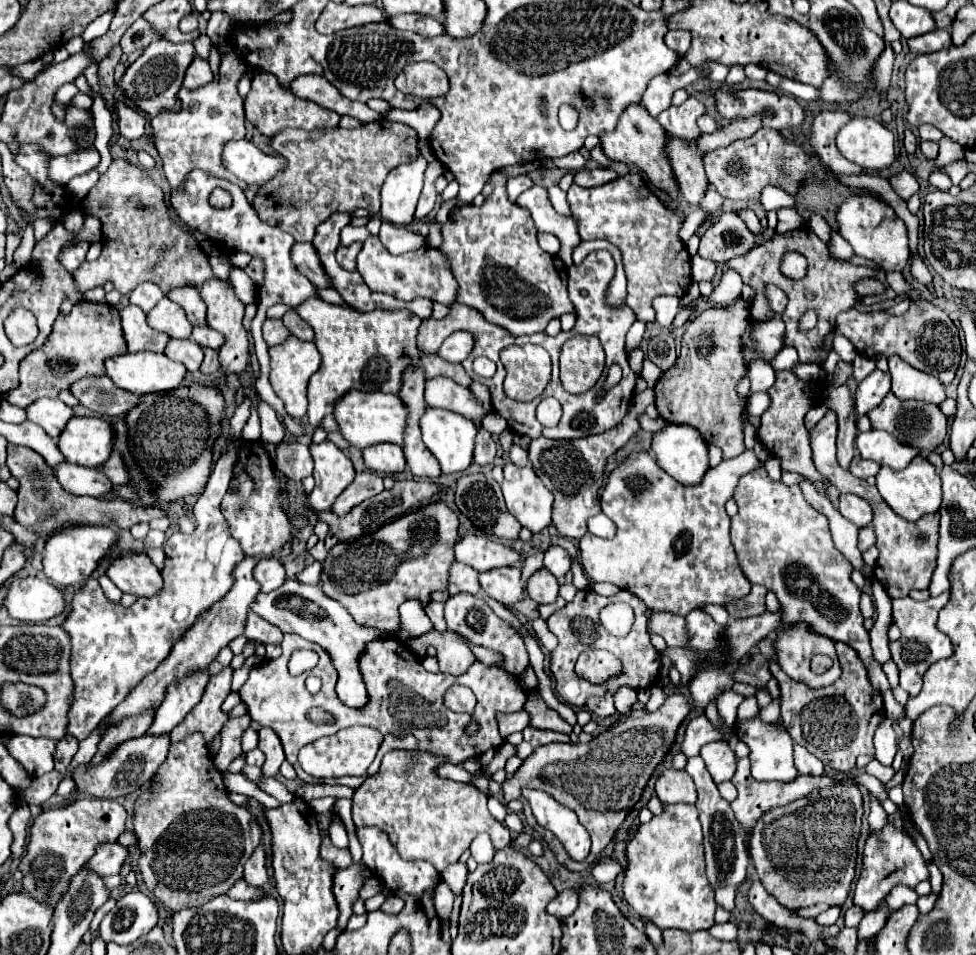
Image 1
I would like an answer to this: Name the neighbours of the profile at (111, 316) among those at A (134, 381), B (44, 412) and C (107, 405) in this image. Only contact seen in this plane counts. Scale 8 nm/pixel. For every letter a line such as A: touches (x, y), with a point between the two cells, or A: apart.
A: touches (109, 358)
B: touches (41, 398)
C: touches (83, 376)

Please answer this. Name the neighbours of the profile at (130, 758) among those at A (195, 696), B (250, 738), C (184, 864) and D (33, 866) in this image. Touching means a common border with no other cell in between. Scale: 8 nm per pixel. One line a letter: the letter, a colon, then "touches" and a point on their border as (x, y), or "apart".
A: touches (156, 735)
B: apart
C: touches (160, 765)
D: touches (98, 797)

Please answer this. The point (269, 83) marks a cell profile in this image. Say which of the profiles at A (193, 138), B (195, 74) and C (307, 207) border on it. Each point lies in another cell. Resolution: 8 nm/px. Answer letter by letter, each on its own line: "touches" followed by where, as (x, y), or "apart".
A: touches (244, 110)
B: apart
C: touches (302, 129)

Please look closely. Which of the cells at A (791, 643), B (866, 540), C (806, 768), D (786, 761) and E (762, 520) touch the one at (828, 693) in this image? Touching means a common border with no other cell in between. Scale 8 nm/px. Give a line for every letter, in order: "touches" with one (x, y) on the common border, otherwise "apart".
A: touches (806, 683)
B: apart
C: touches (811, 753)
D: touches (788, 732)
E: touches (863, 665)

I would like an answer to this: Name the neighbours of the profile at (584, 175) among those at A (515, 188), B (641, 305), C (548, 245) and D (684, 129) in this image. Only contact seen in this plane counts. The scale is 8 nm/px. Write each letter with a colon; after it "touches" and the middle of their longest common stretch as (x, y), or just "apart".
A: apart
B: touches (595, 186)
C: apart
D: apart

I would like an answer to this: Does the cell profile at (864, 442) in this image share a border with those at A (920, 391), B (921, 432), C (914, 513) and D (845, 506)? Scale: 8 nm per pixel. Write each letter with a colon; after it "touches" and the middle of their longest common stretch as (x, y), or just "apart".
A: apart
B: touches (897, 439)
C: touches (900, 469)
D: apart

